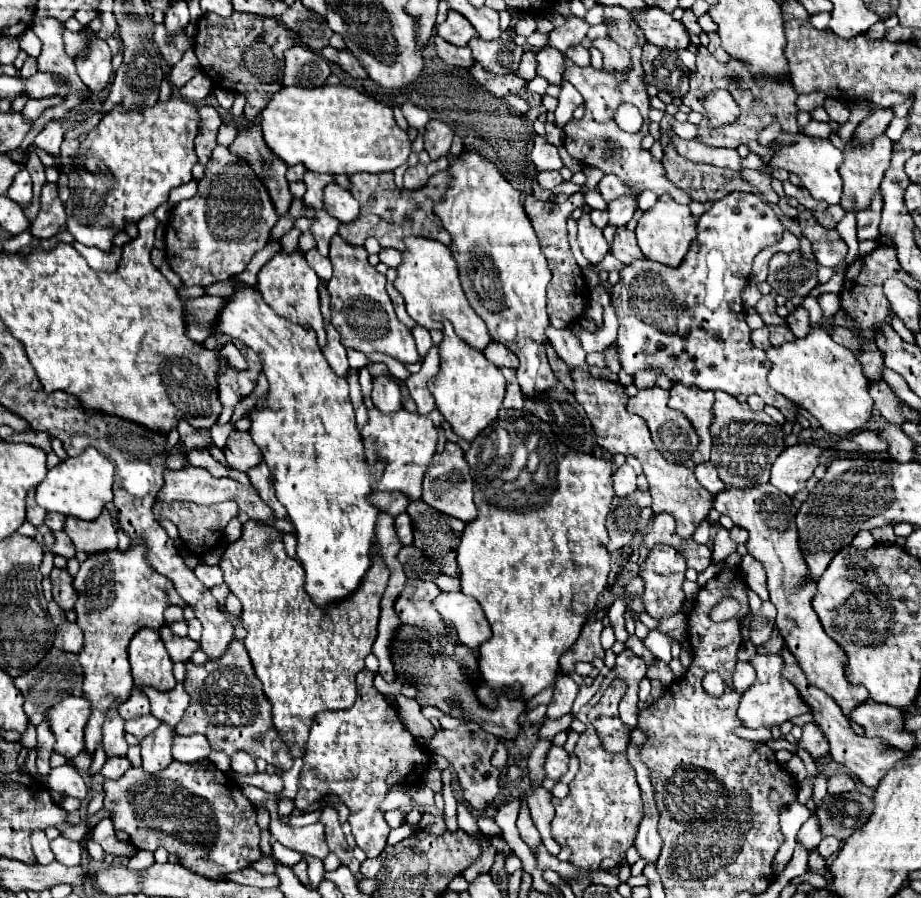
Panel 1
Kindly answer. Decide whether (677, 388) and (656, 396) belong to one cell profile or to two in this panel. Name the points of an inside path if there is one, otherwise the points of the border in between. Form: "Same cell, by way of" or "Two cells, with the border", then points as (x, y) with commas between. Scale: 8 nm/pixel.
Two cells, with the border (668, 391), (667, 404), (670, 406), (670, 409), (682, 412), (683, 416), (690, 421), (697, 433), (698, 446), (694, 453), (691, 454), (690, 463)

